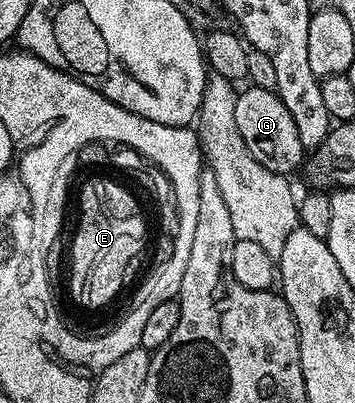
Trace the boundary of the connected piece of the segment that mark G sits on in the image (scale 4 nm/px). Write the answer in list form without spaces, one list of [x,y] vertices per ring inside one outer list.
[[[256,85],[247,87],[237,96],[237,107],[233,107],[233,119],[237,119],[237,131],[241,131],[241,139],[245,139],[245,147],[249,147],[249,155],[261,163],[261,167],[269,167],[269,171],[291,175],[295,168],[305,161],[305,150],[301,143],[301,135],[297,135],[297,123],[293,123],[293,115],[289,115],[289,107],[281,103],[274,89],[262,89]]]

